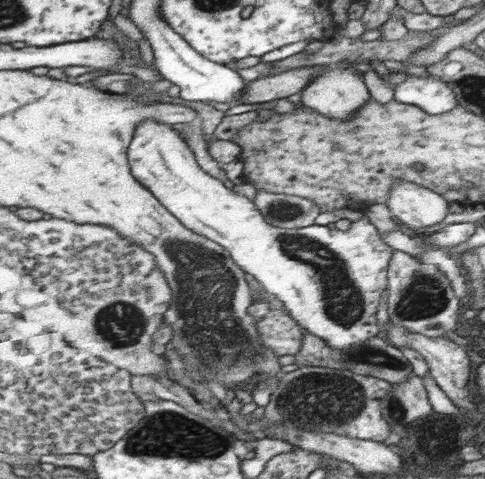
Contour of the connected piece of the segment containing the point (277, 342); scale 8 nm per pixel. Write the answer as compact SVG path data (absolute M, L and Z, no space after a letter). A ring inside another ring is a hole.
M272 309L255 323L261 345L278 355L294 355L302 347L304 332L286 309Z

